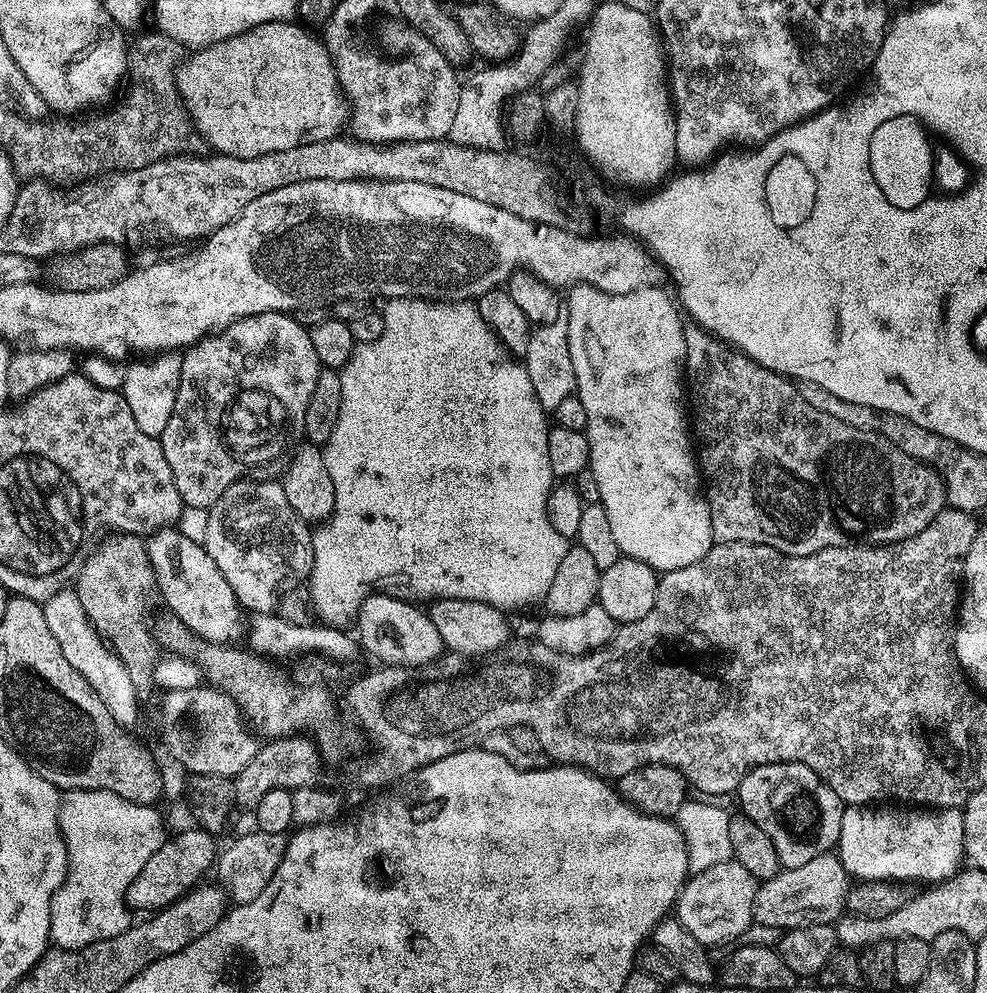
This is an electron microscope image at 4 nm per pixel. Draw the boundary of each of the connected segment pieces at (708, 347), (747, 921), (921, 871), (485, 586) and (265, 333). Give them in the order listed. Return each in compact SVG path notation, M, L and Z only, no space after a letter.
M699 326L685 327L684 337L686 338L686 358L684 359L686 392L690 397L690 428L694 433L694 448L698 453L698 467L702 473L703 487L706 489L712 535L719 543L750 542L751 544L761 544L762 546L770 546L787 556L809 556L823 548L885 546L887 544L899 544L906 538L914 538L914 534L926 530L926 526L930 526L930 522L934 522L938 513L944 511L946 501L944 499L943 480L936 484L928 482L928 486L918 486L914 490L900 490L902 494L898 494L898 490L896 490L896 496L890 496L890 494L882 494L882 492L886 492L882 488L878 488L874 494L866 492L866 478L864 476L862 478L858 478L858 476L838 476L840 470L838 470L836 464L840 460L840 452L844 452L844 448L850 448L850 438L854 438L854 442L858 442L856 438L864 440L866 435L856 436L856 432L850 430L850 426L846 426L844 422L838 422L836 418L830 418L830 414L822 414L820 410L814 410L814 406L810 406L810 402L806 402L802 398L799 387L791 379L779 376L777 372L773 372L770 368L761 367L760 364L749 359L743 352L725 344L722 340L716 339L703 328Z
M727 860L710 870L702 870L689 875L684 881L680 897L676 899L674 919L685 931L697 940L699 944L713 946L724 944L727 940L739 941L740 936L752 923L752 906L758 881L748 870L738 866L736 860Z
M848 806L843 810L838 827L838 855L844 871L849 877L857 876L857 881L921 880L921 885L935 886L955 876L965 863L964 814L959 808L925 810L920 806Z
M402 298L387 301L383 305L382 315L382 338L369 344L356 344L350 362L339 369L342 411L338 413L338 426L334 426L330 442L322 448L326 470L330 470L330 479L336 491L334 510L327 522L312 532L312 549L316 561L312 563L310 591L315 615L329 626L344 626L347 620L349 623L355 617L362 602L373 595L374 590L383 590L409 602L458 598L486 602L492 608L501 610L528 604L536 598L543 599L550 590L558 564L566 556L570 540L558 534L547 517L547 498L554 485L550 453L546 447L550 416L538 402L538 394L534 394L530 374L523 363L506 355L504 346L493 335L492 329L482 322L482 314L478 314L475 303Z
M267 312L266 314L251 316L231 324L229 328L222 328L200 343L187 349L180 361L180 385L178 398L174 402L174 414L170 414L170 422L166 422L166 430L158 437L162 450L166 454L166 462L170 462L170 474L174 474L174 486L178 486L178 494L184 499L185 505L190 507L211 508L226 494L231 484L240 480L276 480L283 477L284 469L292 461L292 454L304 440L304 423L306 422L306 406L310 406L310 394L314 394L314 382L318 382L321 366L318 354L314 354L314 342L311 331L299 324L295 315L286 312Z

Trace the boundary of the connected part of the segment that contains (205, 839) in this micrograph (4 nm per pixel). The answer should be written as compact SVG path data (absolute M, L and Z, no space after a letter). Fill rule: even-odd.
M191 826L177 836L169 835L158 851L152 855L150 862L142 866L142 874L131 883L128 891L128 907L140 914L155 914L161 908L170 906L176 900L197 887L205 879L204 876L213 871L218 859L217 837L204 831L199 826Z

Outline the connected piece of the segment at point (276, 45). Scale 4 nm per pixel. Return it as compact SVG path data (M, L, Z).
M287 20L266 22L238 34L230 40L223 40L222 43L209 48L193 51L191 53L192 58L181 63L176 74L176 85L180 90L180 97L190 114L190 118L195 122L196 128L202 133L211 149L214 149L219 155L229 156L230 158L258 158L262 154L274 154L278 150L294 150L294 146L306 146L310 142L335 140L343 133L340 132L343 128L345 131L350 120L348 97L340 86L336 66L330 58L327 46L324 45L323 39L317 33L315 36L312 32L315 31Z

